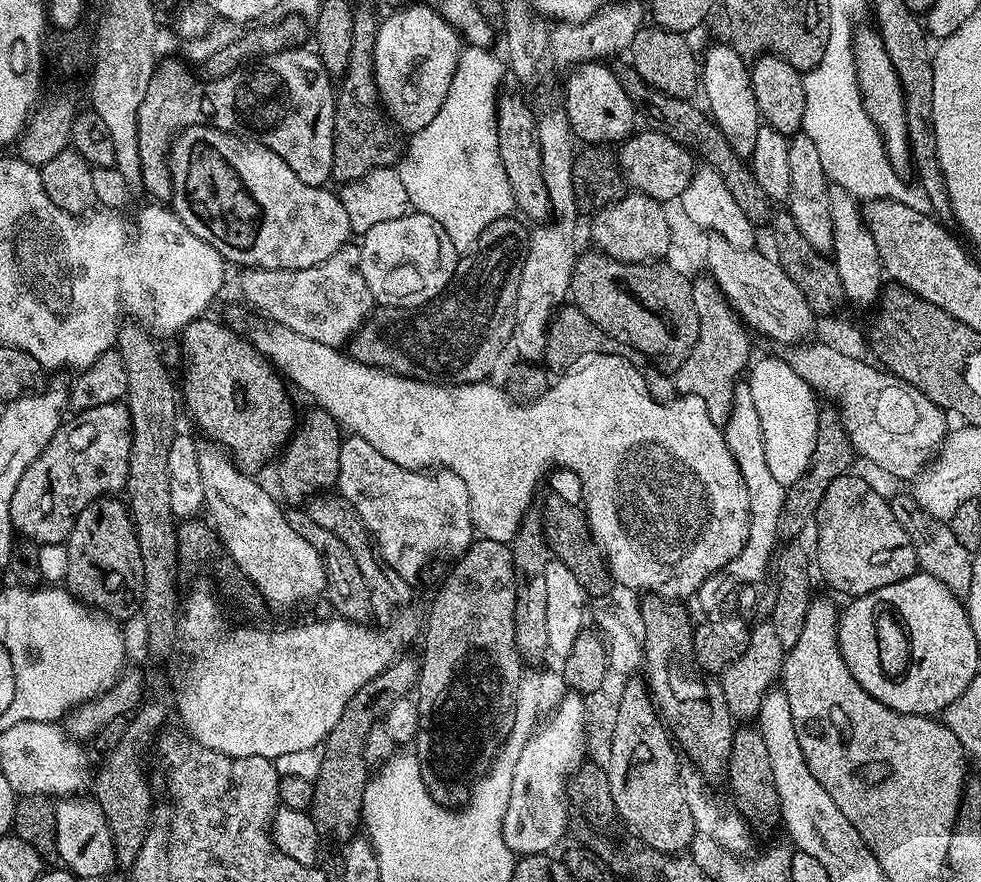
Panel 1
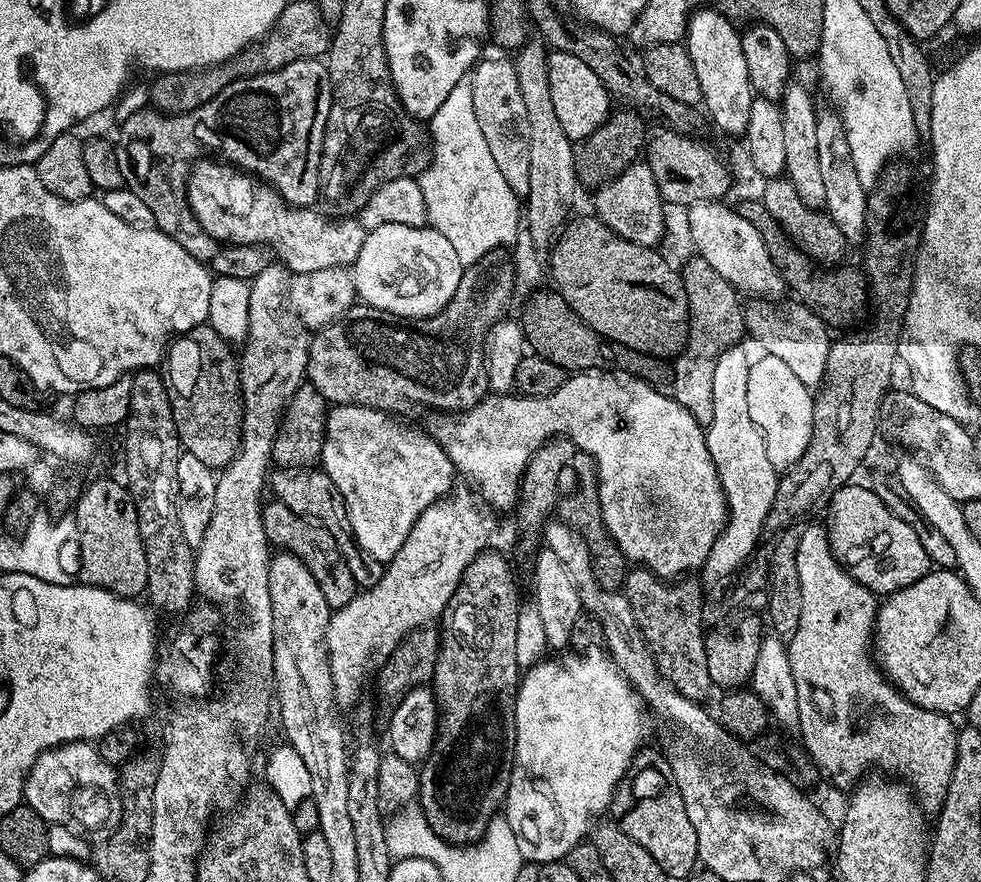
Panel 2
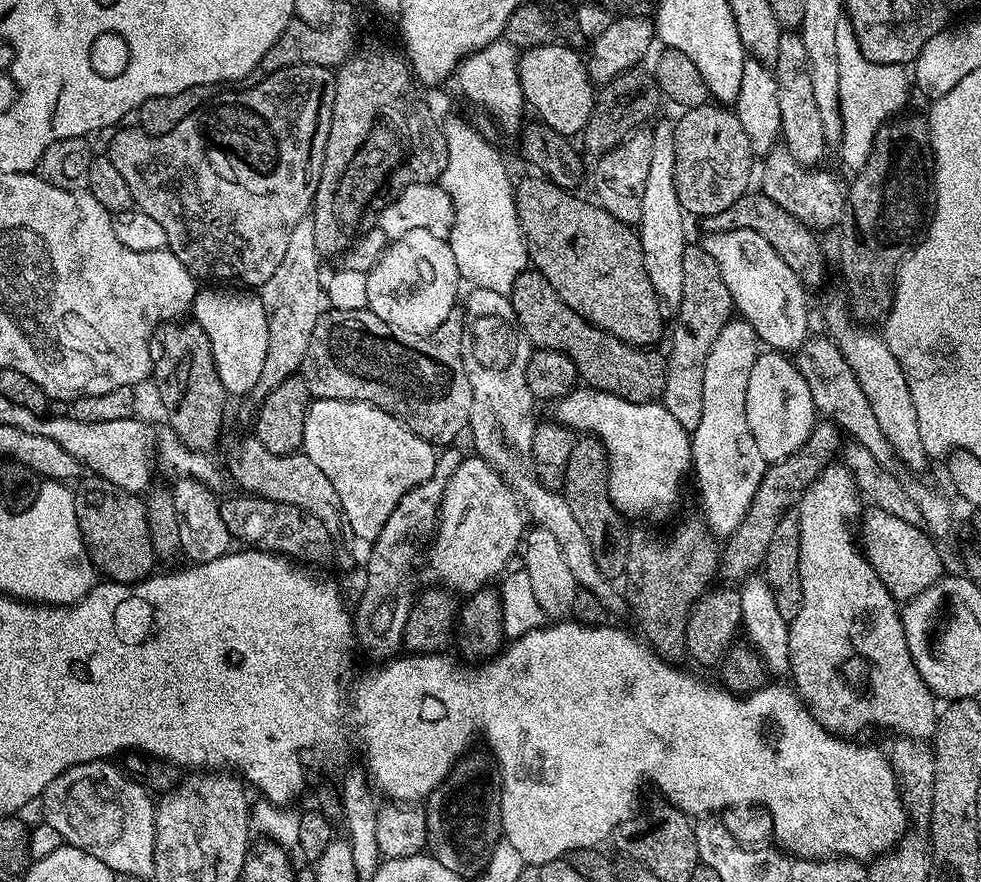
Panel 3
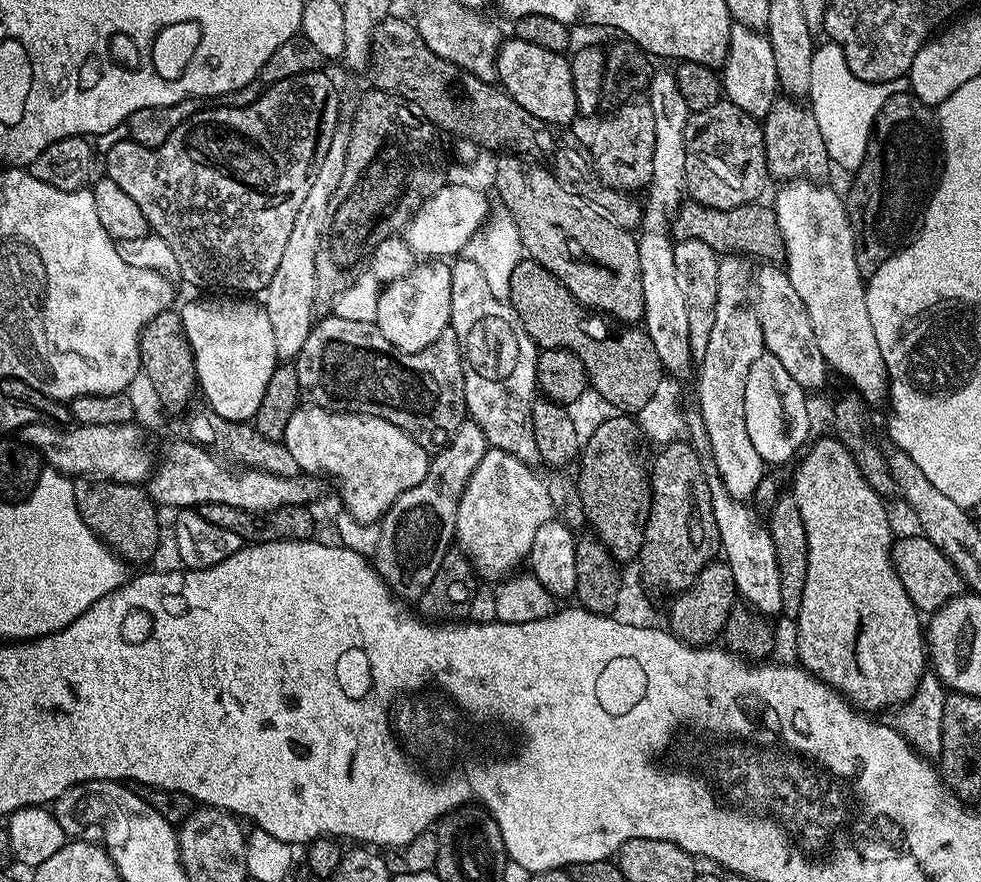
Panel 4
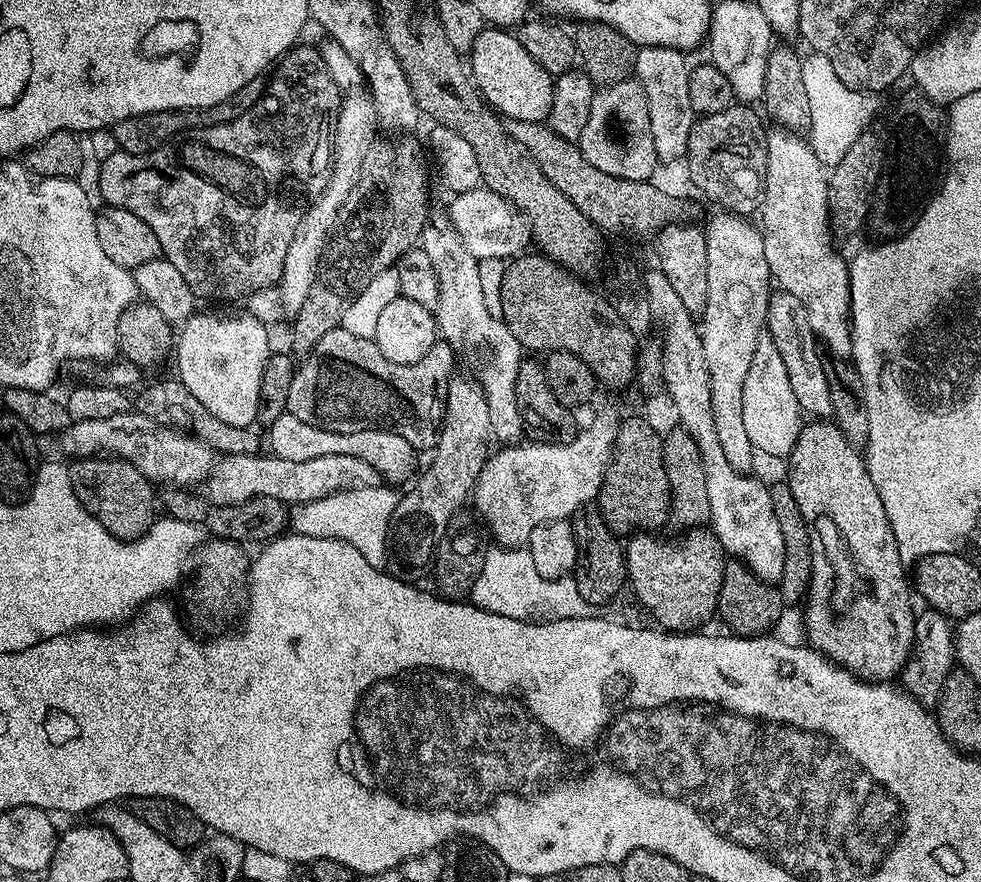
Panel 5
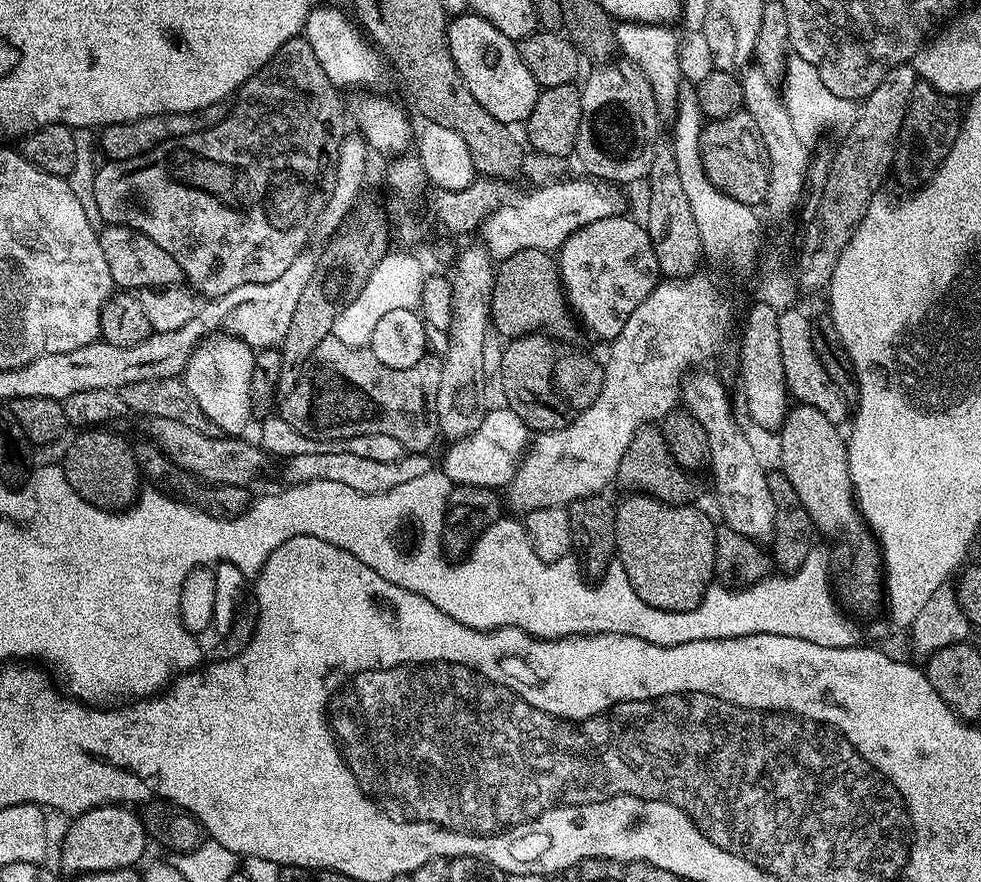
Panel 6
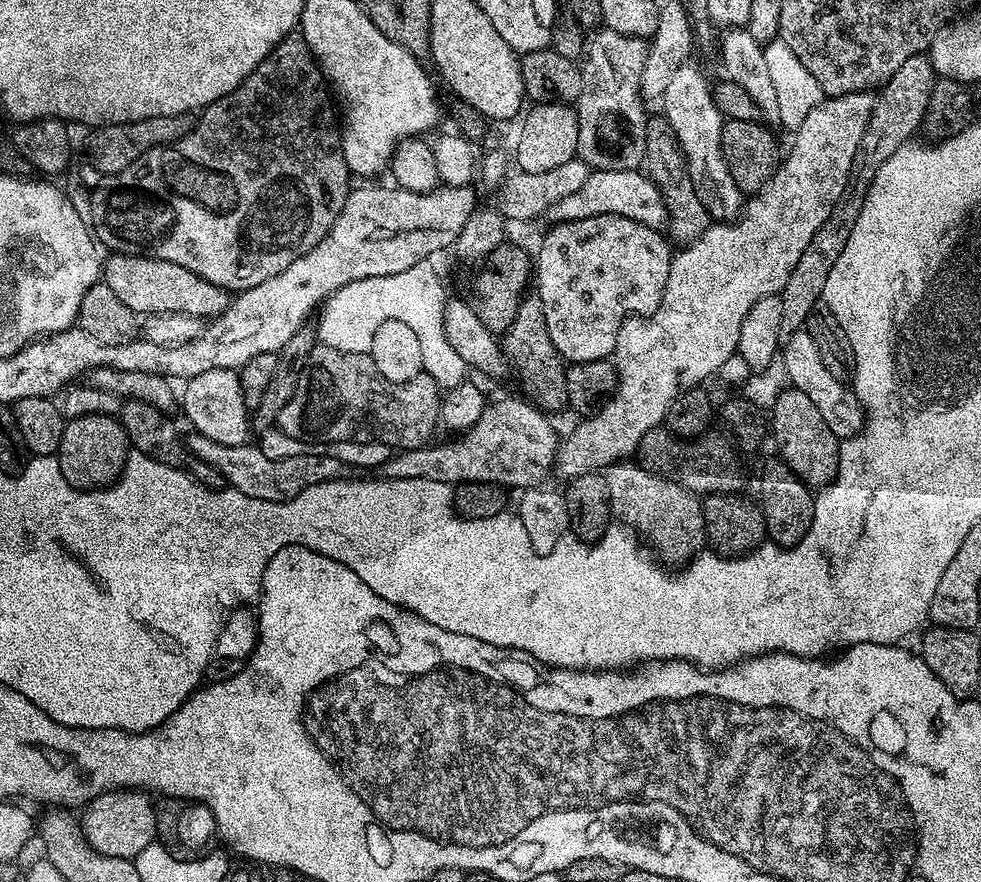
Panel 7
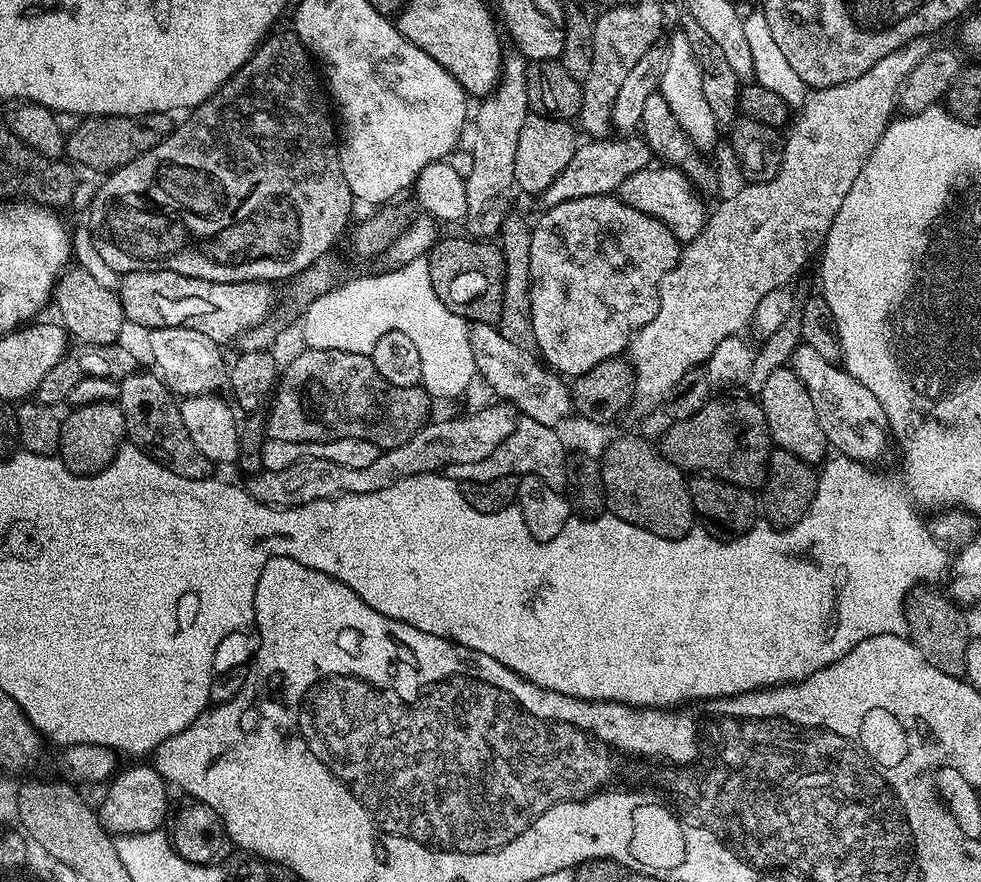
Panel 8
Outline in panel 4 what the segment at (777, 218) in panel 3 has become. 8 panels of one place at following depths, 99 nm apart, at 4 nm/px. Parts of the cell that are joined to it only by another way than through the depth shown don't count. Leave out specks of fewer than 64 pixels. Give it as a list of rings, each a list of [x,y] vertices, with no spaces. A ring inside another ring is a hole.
[[[686,200],[673,217],[672,234],[676,240],[703,242],[717,254],[746,252],[759,255],[766,259],[763,261],[774,264],[781,263],[784,259],[784,240],[778,230],[776,211],[761,201],[732,208],[716,208]]]

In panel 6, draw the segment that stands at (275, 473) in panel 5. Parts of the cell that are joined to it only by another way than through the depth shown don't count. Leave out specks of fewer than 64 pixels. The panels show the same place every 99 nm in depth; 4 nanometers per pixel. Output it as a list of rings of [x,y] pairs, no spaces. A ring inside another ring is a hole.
[[[321,450],[314,454],[287,457],[283,461],[283,483],[291,486],[321,480],[322,482],[339,482],[341,486],[350,486],[350,490],[358,490],[362,494],[382,494],[386,490],[394,490],[394,486],[402,486],[405,482],[410,482],[429,472],[428,458],[423,452],[410,452],[390,462],[378,462],[378,458],[362,458],[362,454]]]

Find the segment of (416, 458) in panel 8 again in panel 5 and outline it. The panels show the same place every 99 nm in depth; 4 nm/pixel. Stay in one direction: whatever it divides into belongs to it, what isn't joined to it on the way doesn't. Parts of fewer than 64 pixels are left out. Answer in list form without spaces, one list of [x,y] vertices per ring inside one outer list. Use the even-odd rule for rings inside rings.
[[[135,410],[126,414],[117,414],[111,418],[94,418],[90,422],[73,420],[72,424],[62,433],[59,433],[60,448],[68,458],[82,456],[120,456],[130,466],[138,466],[147,480],[158,486],[196,486],[203,485],[212,473],[214,453],[209,444],[203,444],[199,438],[179,428],[154,422],[154,418],[146,418],[146,414]]]

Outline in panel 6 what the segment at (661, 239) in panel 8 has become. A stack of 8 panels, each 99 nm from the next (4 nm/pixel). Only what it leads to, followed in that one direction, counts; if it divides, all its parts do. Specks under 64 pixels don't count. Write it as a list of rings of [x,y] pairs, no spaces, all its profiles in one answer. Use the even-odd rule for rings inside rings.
[[[625,214],[623,216],[611,216],[610,218],[602,218],[598,222],[590,222],[586,226],[582,226],[574,234],[570,234],[570,238],[566,238],[566,242],[558,249],[558,263],[560,266],[560,280],[564,283],[564,291],[568,307],[580,319],[580,324],[592,336],[597,336],[600,340],[611,342],[616,339],[616,336],[622,330],[624,320],[628,317],[634,309],[642,302],[646,302],[646,298],[652,291],[655,290],[656,285],[661,283],[662,273],[658,266],[658,254],[654,254],[654,242],[650,238],[647,227],[643,223],[640,224],[636,220],[631,220],[631,215]]]

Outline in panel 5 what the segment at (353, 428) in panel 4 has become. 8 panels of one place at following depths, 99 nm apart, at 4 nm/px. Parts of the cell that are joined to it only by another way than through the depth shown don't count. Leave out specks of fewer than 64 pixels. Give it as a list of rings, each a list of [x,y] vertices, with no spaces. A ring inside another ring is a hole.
[[[286,411],[280,415],[278,422],[270,426],[270,432],[272,432],[271,451],[282,458],[290,458],[290,462],[306,462],[306,458],[322,458],[322,454],[354,454],[354,458],[370,462],[370,466],[374,466],[374,470],[378,470],[385,481],[404,480],[417,471],[417,449],[412,448],[410,442],[406,442],[406,438],[381,428],[335,432],[310,426],[310,422],[301,422],[298,418],[294,418],[294,414]]]

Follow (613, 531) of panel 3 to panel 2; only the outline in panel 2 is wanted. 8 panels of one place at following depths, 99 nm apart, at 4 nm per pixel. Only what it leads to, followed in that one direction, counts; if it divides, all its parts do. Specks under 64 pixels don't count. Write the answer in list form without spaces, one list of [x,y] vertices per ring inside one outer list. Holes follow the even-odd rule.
[[[577,451],[576,457],[572,459],[571,471],[580,472],[576,476],[576,489],[572,493],[561,495],[558,501],[558,518],[570,530],[574,530],[582,536],[582,542],[586,542],[592,569],[596,571],[598,582],[602,590],[619,592],[623,589],[626,575],[626,561],[622,550],[618,550],[618,544],[606,530],[606,522],[602,522],[602,508],[598,502],[598,486],[596,485],[596,473],[593,471],[592,459],[585,452]]]

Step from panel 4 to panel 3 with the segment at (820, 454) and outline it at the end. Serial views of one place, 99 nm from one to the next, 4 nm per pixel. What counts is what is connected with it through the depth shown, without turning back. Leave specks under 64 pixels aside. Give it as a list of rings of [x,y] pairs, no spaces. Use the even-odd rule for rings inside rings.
[[[833,462],[827,468],[824,468],[822,474],[818,474],[816,481],[804,491],[800,499],[798,515],[802,538],[800,539],[800,549],[798,550],[798,570],[800,571],[800,581],[802,582],[802,610],[798,610],[798,618],[790,621],[788,626],[788,633],[790,634],[790,666],[792,667],[790,680],[793,680],[791,683],[794,685],[795,691],[800,699],[803,700],[809,712],[812,713],[814,719],[820,723],[820,727],[825,728],[827,732],[831,732],[833,736],[856,738],[859,737],[856,735],[867,724],[873,724],[876,728],[885,728],[888,732],[897,732],[895,735],[900,738],[907,738],[913,742],[928,742],[936,734],[936,722],[938,719],[936,703],[938,703],[938,700],[934,693],[928,689],[926,682],[918,674],[918,670],[910,658],[910,650],[906,646],[901,605],[890,594],[890,590],[886,590],[882,578],[878,578],[878,574],[874,574],[874,566],[870,566],[870,562],[864,557],[853,525],[852,528],[848,525],[852,519],[855,521],[861,515],[862,507],[860,508],[860,504],[862,505],[862,497],[856,490],[854,478],[848,473],[848,469],[844,467],[843,463],[840,462]]]

